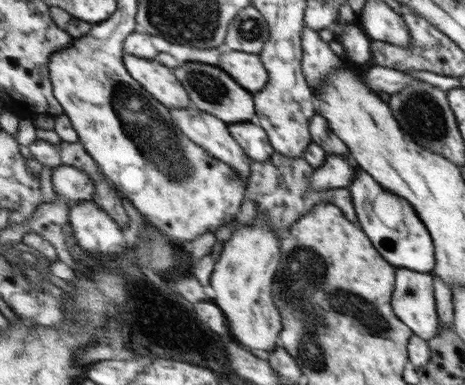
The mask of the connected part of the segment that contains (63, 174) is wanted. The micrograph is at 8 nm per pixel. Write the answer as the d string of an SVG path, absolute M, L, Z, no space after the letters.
M71 165L53 170L54 190L70 198L72 207L82 200L92 200L96 195L96 182L88 172Z

